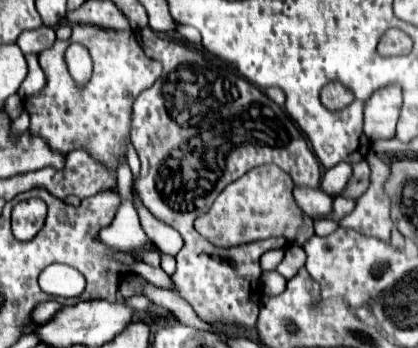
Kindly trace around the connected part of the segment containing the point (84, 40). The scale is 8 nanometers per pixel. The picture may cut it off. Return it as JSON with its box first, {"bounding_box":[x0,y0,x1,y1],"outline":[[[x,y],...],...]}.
{"bounding_box":[24,23,162,169],"outline":[[[80,23],[80,25],[72,27],[72,37],[68,41],[82,43],[88,51],[92,51],[92,61],[94,61],[92,79],[84,89],[80,89],[80,91],[76,89],[76,85],[70,79],[70,73],[66,69],[66,63],[64,63],[66,41],[56,39],[50,49],[44,49],[40,53],[40,63],[46,73],[46,87],[38,95],[32,95],[30,99],[24,101],[24,109],[30,113],[30,133],[44,137],[52,149],[62,151],[62,153],[70,153],[72,149],[86,147],[90,151],[90,155],[94,155],[108,169],[116,169],[118,159],[122,159],[126,153],[126,143],[130,141],[132,103],[144,89],[152,87],[152,83],[160,77],[162,65],[144,55],[142,47],[138,45],[138,41],[134,37],[134,31],[112,31],[112,29],[102,29],[96,25]]]}

